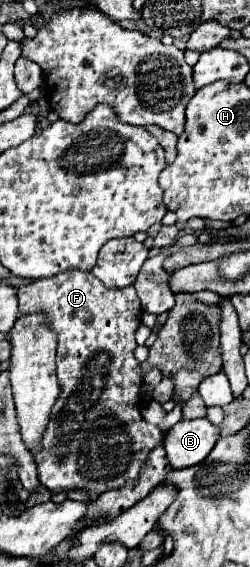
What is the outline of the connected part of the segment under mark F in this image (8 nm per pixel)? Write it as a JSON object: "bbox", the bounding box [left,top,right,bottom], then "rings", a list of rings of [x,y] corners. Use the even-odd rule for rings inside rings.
{"bbox":[17,271,163,495],"rings":[[[67,271],[49,279],[35,279],[19,285],[17,301],[19,317],[41,313],[47,327],[51,327],[59,339],[57,377],[61,393],[53,405],[51,421],[43,435],[43,451],[35,459],[41,485],[53,493],[81,489],[101,495],[107,489],[119,489],[127,481],[135,481],[151,451],[163,441],[163,431],[155,425],[149,425],[141,417],[143,375],[133,351],[137,347],[135,331],[141,325],[143,309],[135,287],[129,285],[125,289],[107,289],[91,273]]]}

